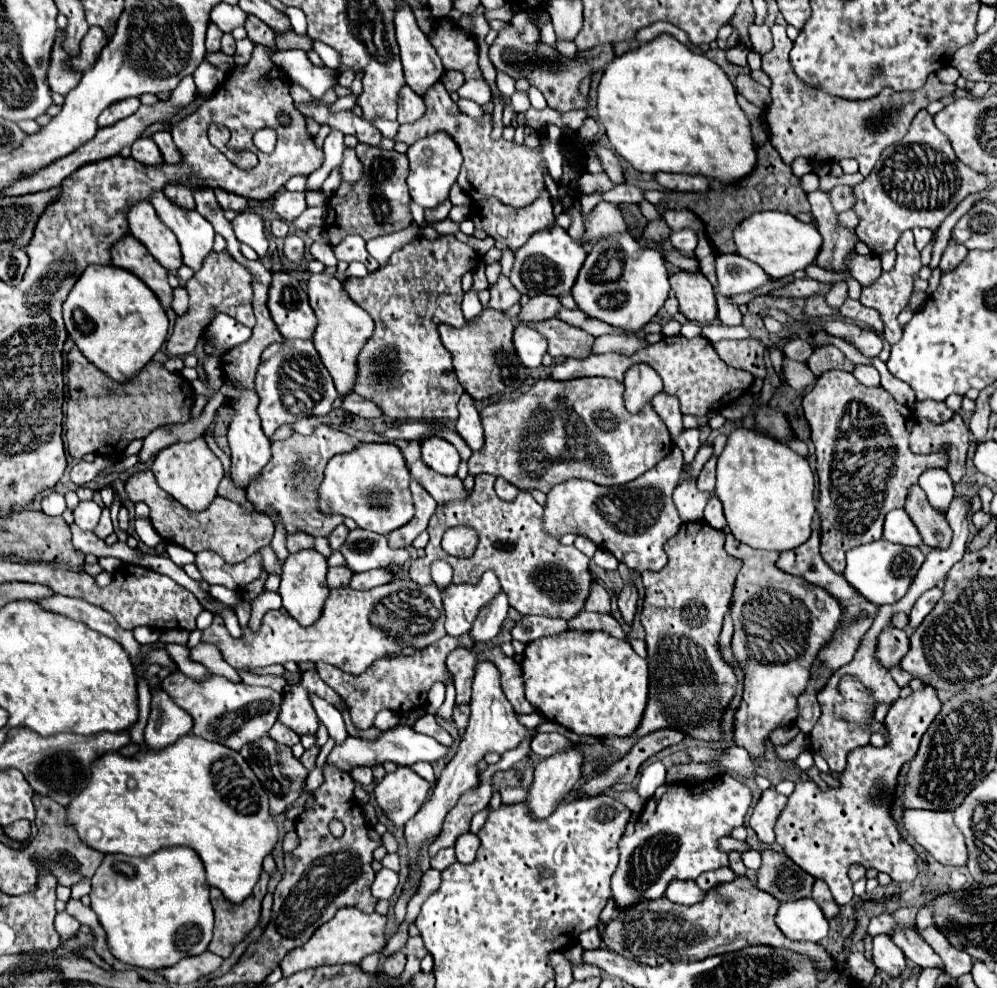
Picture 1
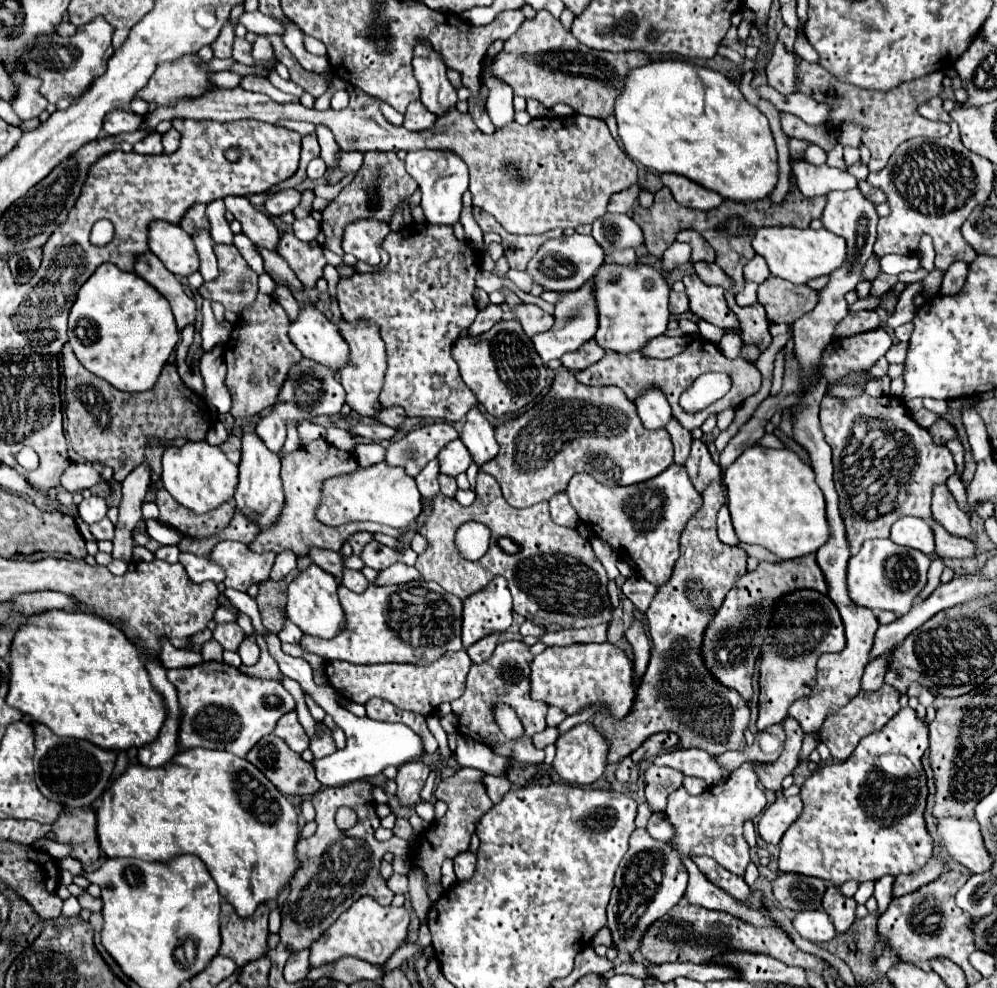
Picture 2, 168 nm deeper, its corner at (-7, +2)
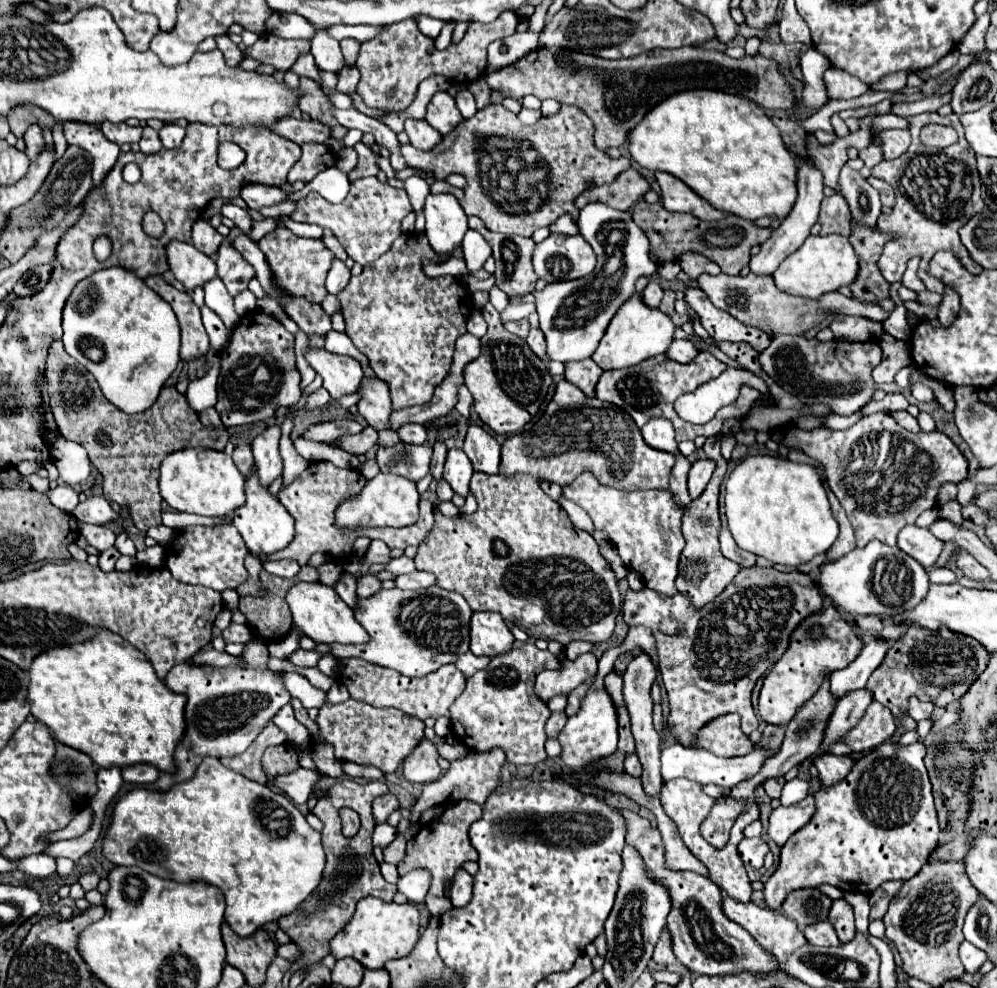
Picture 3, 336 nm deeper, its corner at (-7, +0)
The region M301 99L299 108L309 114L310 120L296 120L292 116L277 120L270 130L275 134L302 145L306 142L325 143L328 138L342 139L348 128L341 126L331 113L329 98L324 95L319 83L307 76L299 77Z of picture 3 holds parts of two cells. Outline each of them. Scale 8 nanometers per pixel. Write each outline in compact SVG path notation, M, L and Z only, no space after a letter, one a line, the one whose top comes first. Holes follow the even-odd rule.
M301 76L299 77L299 89L301 89L301 99L298 103L300 110L309 114L311 120L332 128L332 138L342 139L349 129L341 126L332 116L329 98L324 95L319 83L307 76Z
M292 116L277 120L270 130L275 134L292 140L295 144L302 145L306 142L325 143L331 137L332 128L316 120L296 120Z

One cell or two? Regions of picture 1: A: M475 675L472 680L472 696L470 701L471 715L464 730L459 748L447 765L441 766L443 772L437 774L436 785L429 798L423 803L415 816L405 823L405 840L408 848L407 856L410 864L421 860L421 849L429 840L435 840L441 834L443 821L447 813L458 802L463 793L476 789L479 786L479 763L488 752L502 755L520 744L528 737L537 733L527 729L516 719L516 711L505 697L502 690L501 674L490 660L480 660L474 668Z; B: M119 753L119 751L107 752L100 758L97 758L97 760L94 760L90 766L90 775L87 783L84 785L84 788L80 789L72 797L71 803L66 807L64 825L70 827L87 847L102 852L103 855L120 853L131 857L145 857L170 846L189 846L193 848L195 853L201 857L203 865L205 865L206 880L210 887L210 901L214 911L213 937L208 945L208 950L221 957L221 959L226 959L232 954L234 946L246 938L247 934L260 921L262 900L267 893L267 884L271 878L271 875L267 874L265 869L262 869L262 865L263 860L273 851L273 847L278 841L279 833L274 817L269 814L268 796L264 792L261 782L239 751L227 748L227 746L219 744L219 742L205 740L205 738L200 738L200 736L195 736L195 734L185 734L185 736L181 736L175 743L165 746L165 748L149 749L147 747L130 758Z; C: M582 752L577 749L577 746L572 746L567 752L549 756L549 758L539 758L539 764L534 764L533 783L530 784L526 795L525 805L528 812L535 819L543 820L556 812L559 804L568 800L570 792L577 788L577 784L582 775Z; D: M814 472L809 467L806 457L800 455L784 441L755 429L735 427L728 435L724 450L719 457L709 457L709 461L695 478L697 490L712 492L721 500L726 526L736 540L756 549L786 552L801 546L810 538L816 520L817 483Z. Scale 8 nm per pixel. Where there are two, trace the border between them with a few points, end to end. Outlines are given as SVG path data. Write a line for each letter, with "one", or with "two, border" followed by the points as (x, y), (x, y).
A: one
B: two, border (262, 869), (250, 893), (240, 902), (232, 902), (217, 887), (210, 887)
C: one
D: two, border (718, 457), (715, 465), (714, 490)

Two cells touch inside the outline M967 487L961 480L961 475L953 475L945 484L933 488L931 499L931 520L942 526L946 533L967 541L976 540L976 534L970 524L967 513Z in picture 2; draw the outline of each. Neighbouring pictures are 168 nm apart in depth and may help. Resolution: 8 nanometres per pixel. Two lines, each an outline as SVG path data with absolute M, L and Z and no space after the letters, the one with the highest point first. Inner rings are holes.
M955 474L948 481L945 482L947 490L950 490L955 504L958 504L958 509L967 512L968 499L967 499L967 487L961 480L961 475Z
M945 484L936 485L933 488L931 499L932 517L931 520L942 526L946 533L959 538L966 538L967 541L976 540L976 534L970 524L970 515L958 509L950 490Z

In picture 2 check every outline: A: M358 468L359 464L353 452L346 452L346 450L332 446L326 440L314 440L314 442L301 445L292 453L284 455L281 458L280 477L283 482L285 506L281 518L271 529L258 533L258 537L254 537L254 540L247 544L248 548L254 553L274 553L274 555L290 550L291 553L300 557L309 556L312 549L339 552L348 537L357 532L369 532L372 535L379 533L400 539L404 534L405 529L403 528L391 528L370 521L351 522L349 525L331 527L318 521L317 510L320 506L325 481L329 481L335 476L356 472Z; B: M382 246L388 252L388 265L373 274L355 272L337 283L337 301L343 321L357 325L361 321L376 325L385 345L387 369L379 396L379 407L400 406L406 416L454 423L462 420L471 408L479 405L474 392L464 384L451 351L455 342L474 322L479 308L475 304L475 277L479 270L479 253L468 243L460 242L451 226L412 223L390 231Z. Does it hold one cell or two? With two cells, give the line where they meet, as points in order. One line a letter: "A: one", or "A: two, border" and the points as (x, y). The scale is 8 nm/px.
A: one
B: one

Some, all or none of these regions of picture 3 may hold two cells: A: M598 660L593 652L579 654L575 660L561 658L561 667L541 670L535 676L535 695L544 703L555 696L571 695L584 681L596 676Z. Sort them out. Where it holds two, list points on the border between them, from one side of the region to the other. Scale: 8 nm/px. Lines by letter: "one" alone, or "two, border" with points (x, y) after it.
A: one

